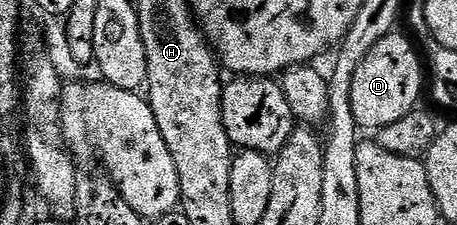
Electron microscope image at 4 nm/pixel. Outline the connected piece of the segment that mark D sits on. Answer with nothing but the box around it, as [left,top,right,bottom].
[352,30,424,130]

